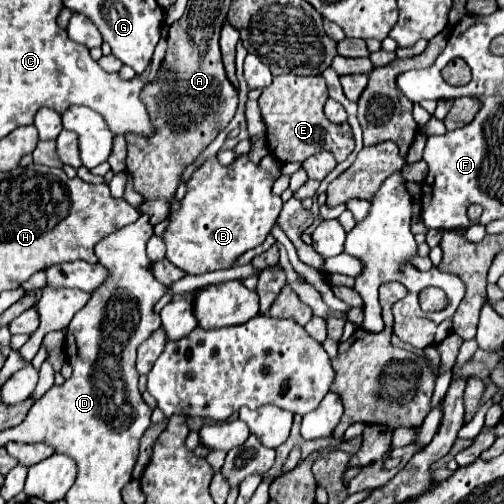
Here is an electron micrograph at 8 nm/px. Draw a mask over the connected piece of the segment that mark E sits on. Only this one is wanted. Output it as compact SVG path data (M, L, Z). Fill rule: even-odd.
M282 74L274 76L272 84L266 86L258 98L264 122L266 122L266 144L270 154L286 164L286 162L304 162L306 158L326 150L332 152L336 162L346 160L346 156L354 148L352 128L350 124L334 124L330 122L322 108L328 98L326 82L322 76L294 76Z

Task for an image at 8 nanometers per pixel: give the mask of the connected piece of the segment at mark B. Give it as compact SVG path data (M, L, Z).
M238 156L230 166L220 166L216 158L206 160L188 180L188 192L180 210L170 214L170 226L164 234L166 258L186 274L206 274L212 270L230 268L242 252L262 244L276 222L282 210L282 200L272 194L272 184L274 178L270 178L270 174L258 164L252 164L248 156Z

